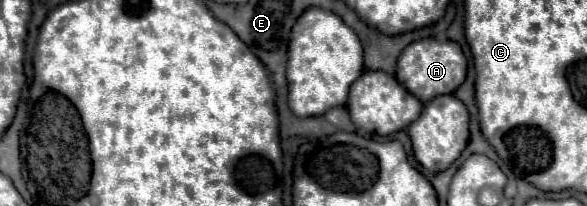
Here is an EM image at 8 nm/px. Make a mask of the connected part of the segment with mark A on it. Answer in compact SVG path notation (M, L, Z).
M433 37L413 41L403 49L397 61L397 81L411 91L419 101L429 101L435 95L447 95L455 93L459 85L467 77L467 59L455 41L437 41Z

